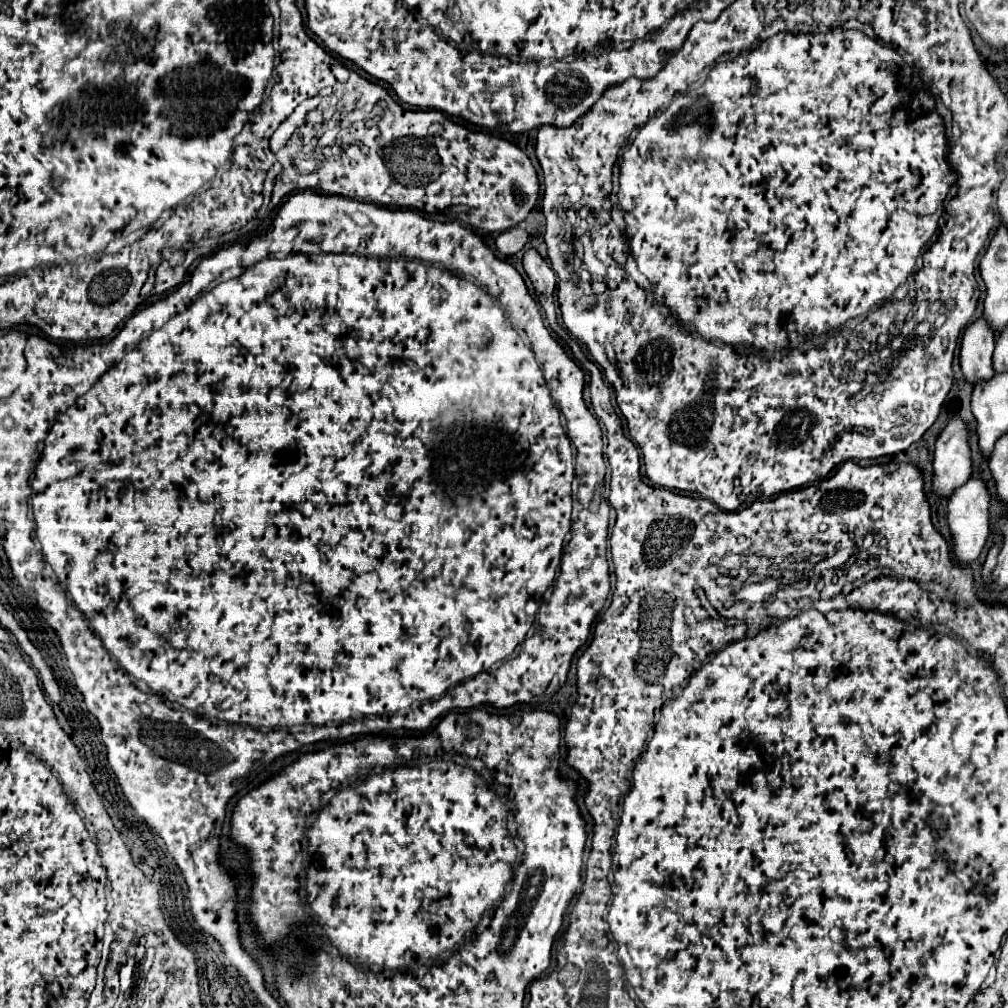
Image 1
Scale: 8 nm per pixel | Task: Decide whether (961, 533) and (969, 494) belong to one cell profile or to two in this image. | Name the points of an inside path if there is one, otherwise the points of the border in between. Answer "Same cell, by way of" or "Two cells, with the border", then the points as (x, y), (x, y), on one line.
Same cell, by way of (971, 521)

